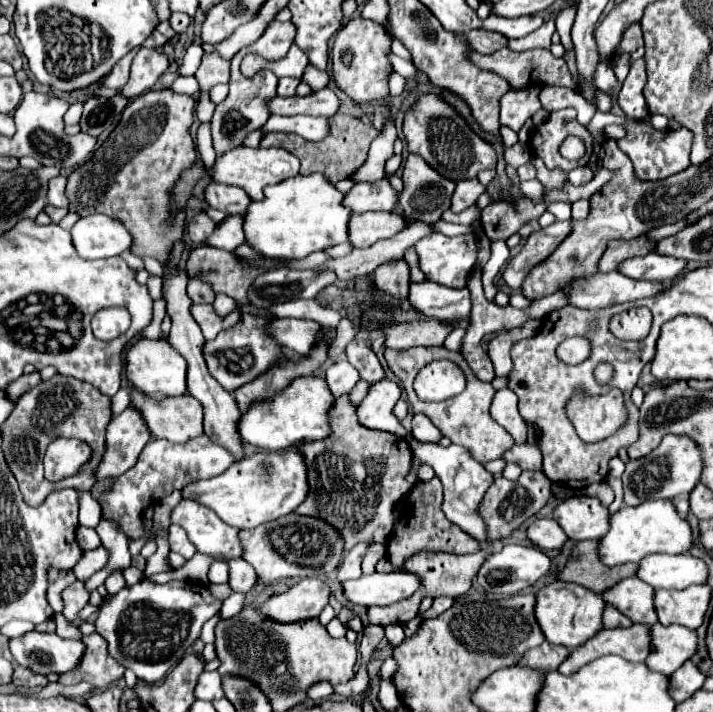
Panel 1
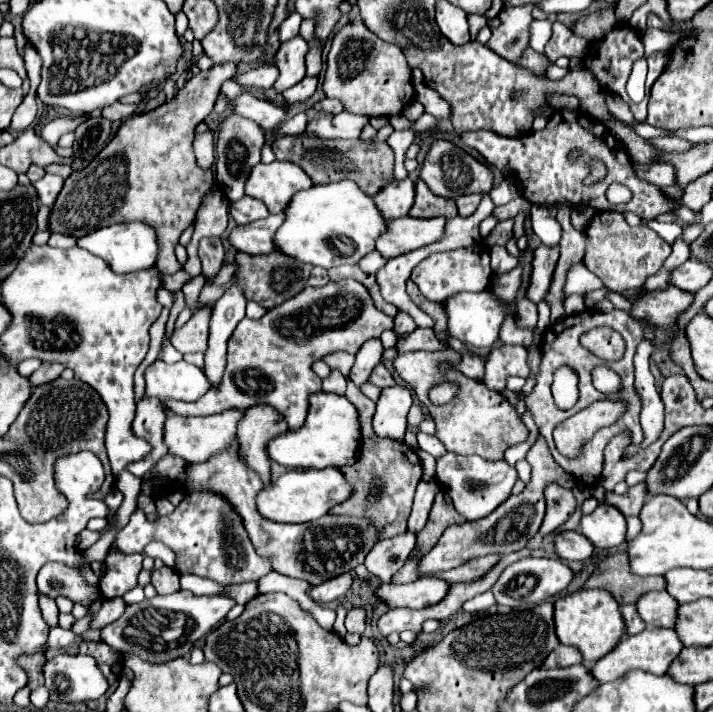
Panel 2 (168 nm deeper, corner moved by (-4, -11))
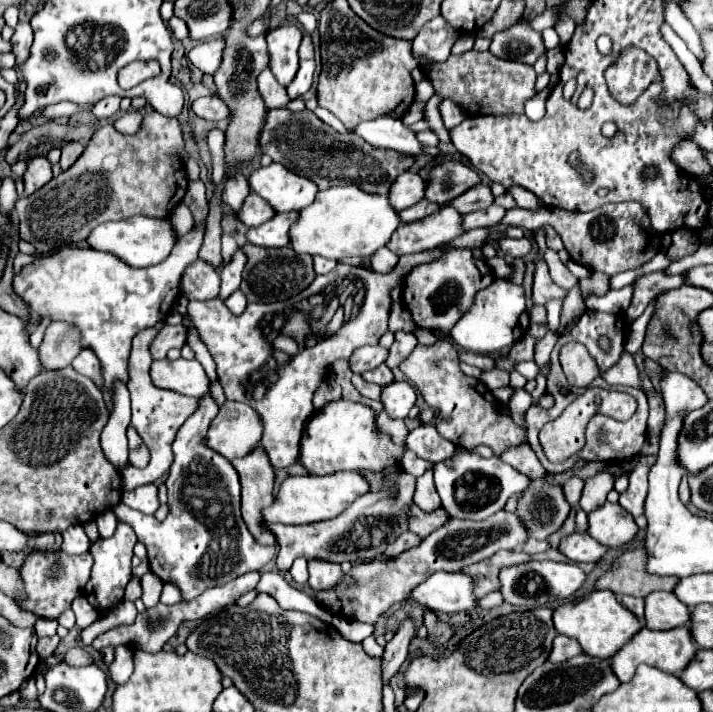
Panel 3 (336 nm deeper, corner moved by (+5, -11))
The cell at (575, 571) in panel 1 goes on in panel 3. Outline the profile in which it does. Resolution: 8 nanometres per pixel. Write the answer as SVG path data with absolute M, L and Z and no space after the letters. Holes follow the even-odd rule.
M635 548L629 552L623 552L597 582L597 590L611 590L617 596L629 594L629 596L641 596L655 590L673 590L677 584L677 578L673 576L653 576L645 572L645 550Z

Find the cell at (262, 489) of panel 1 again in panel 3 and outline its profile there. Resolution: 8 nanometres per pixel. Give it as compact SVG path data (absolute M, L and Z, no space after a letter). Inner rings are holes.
M335 472L329 476L289 476L283 480L271 506L263 508L263 518L281 524L311 524L339 516L357 496L369 492L369 484L359 472Z

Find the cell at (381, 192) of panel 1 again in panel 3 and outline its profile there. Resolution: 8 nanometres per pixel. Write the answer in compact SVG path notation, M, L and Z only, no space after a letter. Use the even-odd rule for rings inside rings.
M407 170L401 176L397 176L395 182L391 184L387 194L389 204L393 206L395 212L401 212L423 198L423 188L425 188L425 180L419 174Z

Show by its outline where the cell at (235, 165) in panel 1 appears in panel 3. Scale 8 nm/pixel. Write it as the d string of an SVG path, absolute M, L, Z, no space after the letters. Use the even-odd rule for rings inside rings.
M271 162L265 168L257 168L249 174L251 192L259 194L275 212L301 210L313 202L317 186L293 172L283 164Z

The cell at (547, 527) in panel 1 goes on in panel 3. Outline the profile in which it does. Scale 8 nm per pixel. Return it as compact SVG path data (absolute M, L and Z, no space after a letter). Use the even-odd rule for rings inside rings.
M569 534L559 542L559 552L567 556L571 562L597 562L603 558L607 548L585 534Z

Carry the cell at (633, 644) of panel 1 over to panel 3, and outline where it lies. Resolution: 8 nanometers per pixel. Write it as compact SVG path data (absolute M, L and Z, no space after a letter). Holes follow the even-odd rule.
M679 626L673 630L641 628L617 654L613 654L613 658L609 658L609 664L611 664L611 670L619 682L631 680L637 664L649 664L653 668L659 668L661 672L679 674L687 666L687 662L693 658L695 650L697 650L697 646L693 644L693 638L689 636L687 626Z

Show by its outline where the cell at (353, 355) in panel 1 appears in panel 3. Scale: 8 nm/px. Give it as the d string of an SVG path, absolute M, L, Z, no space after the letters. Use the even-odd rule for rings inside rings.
M385 364L377 366L375 370L365 372L365 374L363 374L363 378L365 378L367 382L379 384L379 386L387 386L387 384L391 384L391 382L393 382L393 374L391 374L391 370L389 370Z

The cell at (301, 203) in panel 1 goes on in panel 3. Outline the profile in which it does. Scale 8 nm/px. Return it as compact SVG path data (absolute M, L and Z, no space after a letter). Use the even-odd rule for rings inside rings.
M335 186L327 190L319 190L313 204L299 210L299 218L293 222L289 230L289 246L297 254L309 254L309 256L323 256L327 260L341 260L347 256L361 256L369 258L377 248L385 246L393 232L399 226L399 214L393 212L393 208L387 202L387 196L367 194L361 192L355 186Z

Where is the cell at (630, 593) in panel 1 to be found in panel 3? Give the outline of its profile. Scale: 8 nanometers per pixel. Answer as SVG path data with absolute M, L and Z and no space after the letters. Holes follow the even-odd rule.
M651 592L645 598L645 622L653 630L669 630L689 622L689 608L673 592Z

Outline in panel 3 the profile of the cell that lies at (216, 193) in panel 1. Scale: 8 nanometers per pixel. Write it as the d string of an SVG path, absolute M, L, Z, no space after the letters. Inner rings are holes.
M249 194L241 206L241 210L237 212L237 218L245 224L245 226L257 226L263 224L265 220L269 220L275 212L269 208L269 204L265 204L259 196Z

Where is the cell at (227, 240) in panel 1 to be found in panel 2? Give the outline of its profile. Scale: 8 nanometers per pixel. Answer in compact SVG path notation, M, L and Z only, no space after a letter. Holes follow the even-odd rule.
M274 214L246 226L236 226L230 234L230 244L238 252L268 254L274 250L274 232L282 226L284 214Z

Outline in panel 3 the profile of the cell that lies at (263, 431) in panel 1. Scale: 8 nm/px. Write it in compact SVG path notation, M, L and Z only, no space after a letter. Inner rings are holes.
M335 400L327 402L317 410L305 424L301 444L299 444L299 462L307 468L309 474L325 476L339 470L375 470L385 468L385 464L395 464L403 456L403 448L397 448L391 438L377 430L373 420L373 410L369 406Z

